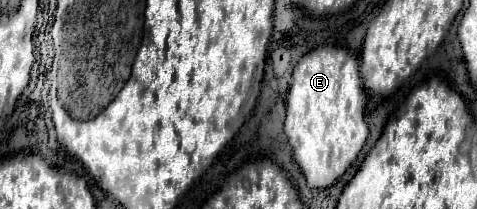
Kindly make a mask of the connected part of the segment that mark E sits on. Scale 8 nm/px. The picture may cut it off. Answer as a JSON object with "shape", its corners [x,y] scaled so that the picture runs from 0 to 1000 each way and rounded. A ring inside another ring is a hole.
{"shape":[[[673,220],[635,258],[623,297],[602,450],[597,641],[648,900],[694,900],[748,766],[774,651],[765,478],[753,297],[723,230]]]}

